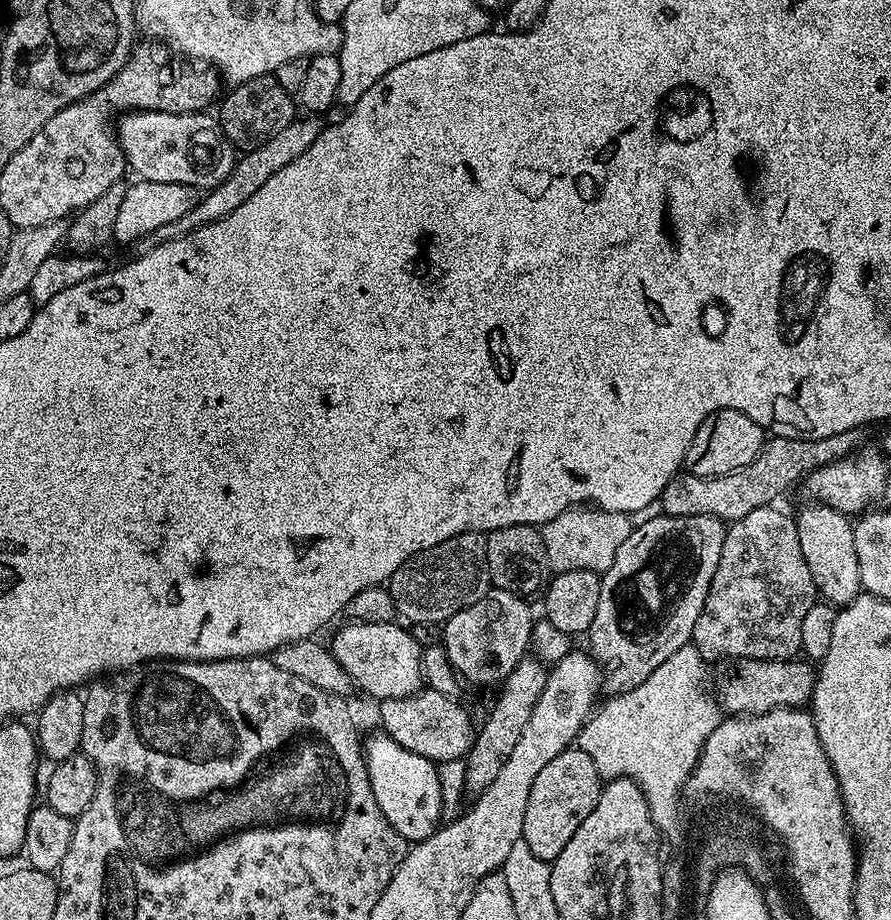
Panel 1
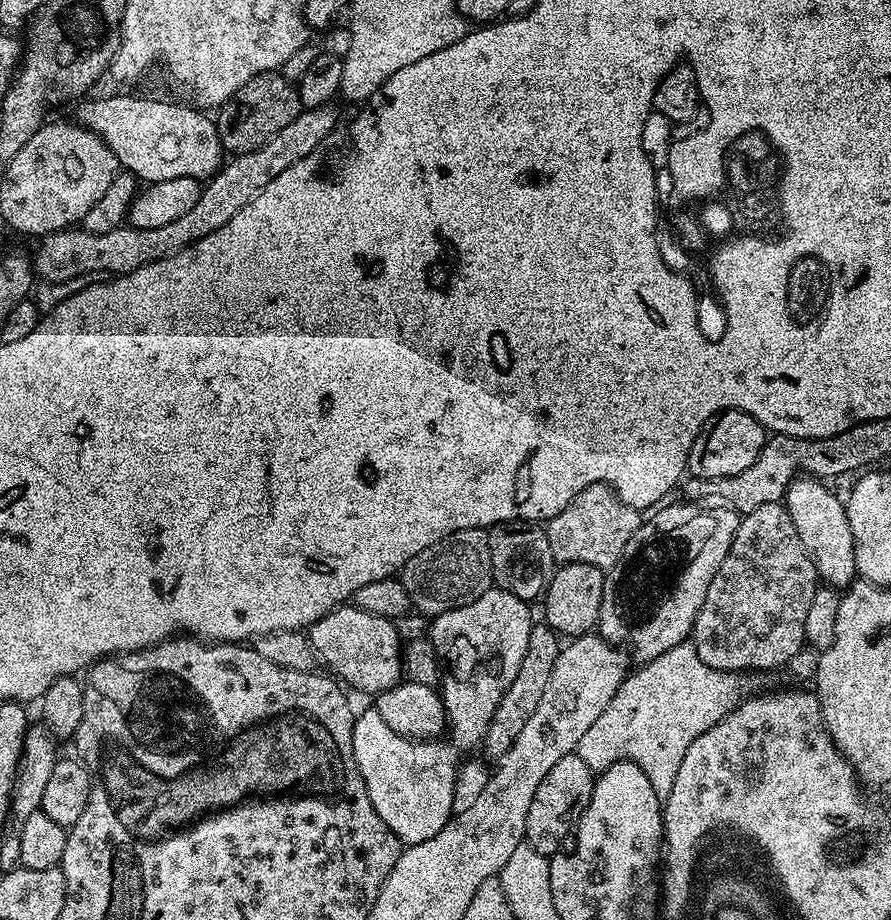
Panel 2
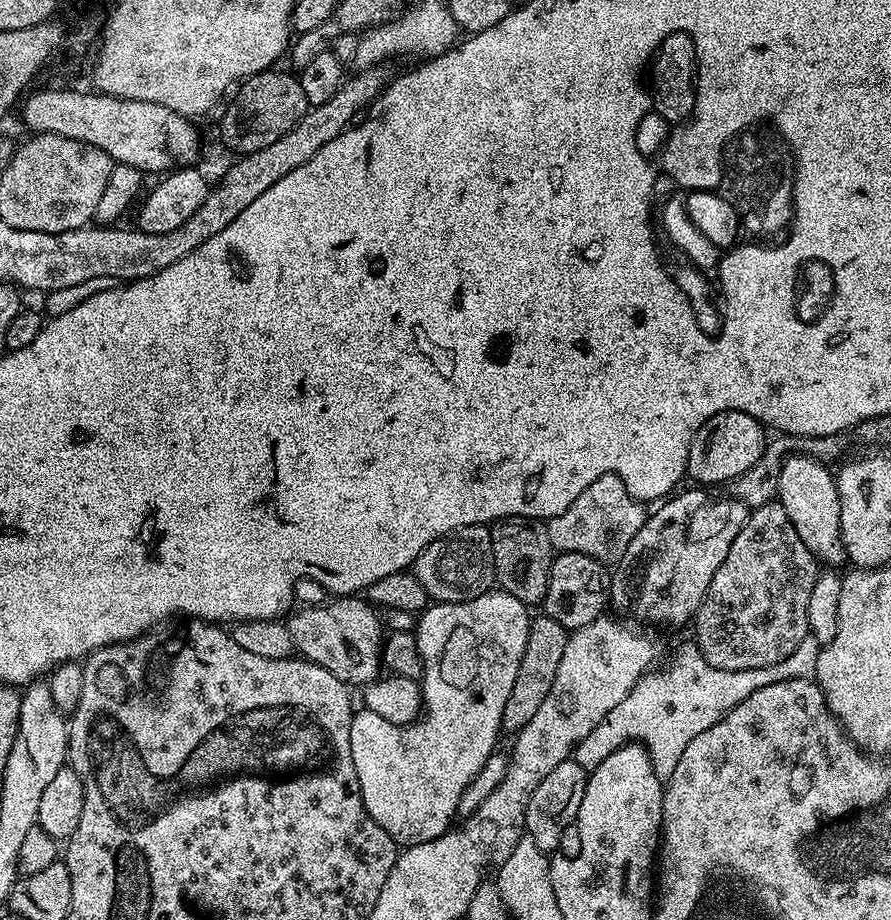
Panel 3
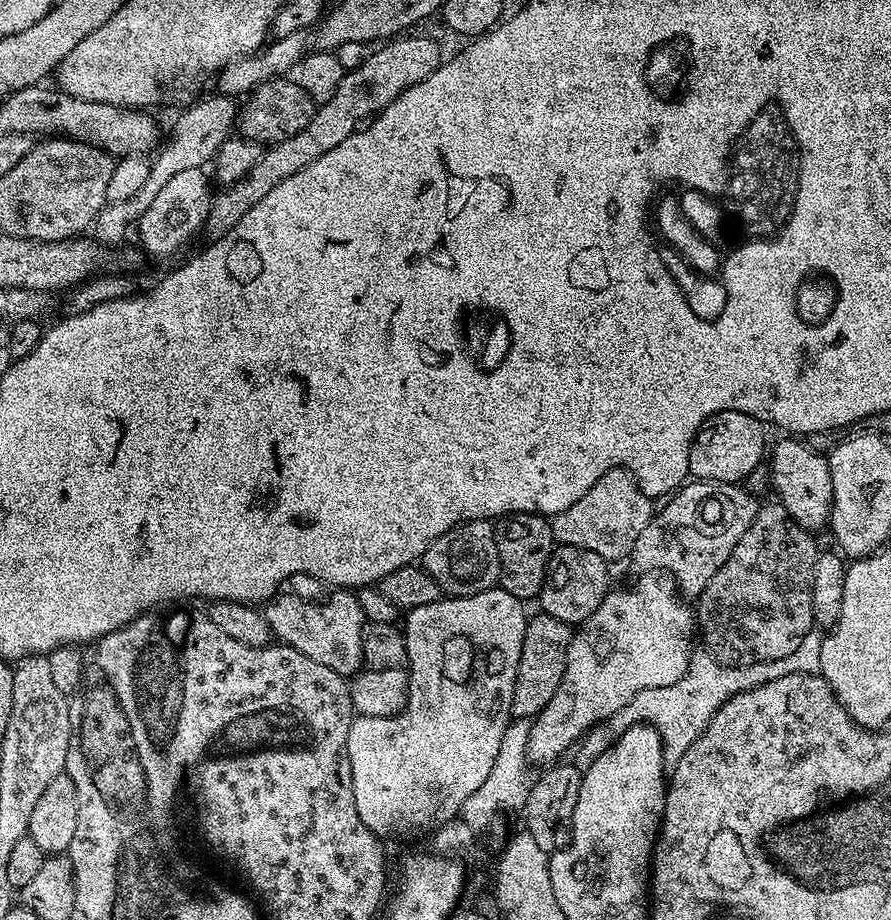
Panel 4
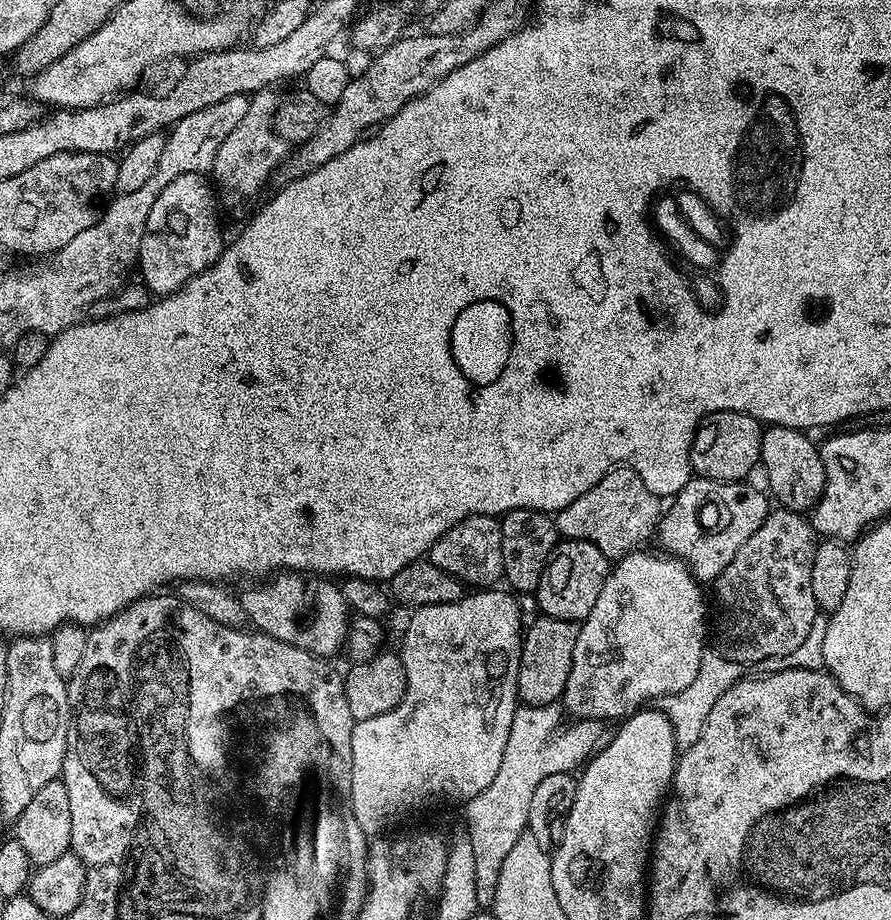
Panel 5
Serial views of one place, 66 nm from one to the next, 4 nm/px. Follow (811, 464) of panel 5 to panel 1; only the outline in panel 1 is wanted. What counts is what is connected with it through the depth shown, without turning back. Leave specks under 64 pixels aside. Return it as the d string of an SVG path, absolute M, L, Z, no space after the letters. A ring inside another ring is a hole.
M812 502L809 505L809 508L802 509L798 514L795 513L794 519L798 530L798 543L802 545L802 558L806 558L806 566L810 566L810 578L814 578L816 591L833 606L854 602L854 598L862 592L860 587L862 574L858 574L858 550L854 550L853 521L845 513L825 504Z

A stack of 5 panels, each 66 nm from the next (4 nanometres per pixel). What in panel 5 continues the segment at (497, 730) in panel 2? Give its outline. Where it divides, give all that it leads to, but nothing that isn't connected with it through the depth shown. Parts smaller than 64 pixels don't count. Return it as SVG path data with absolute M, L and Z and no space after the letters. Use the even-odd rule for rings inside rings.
M543 614L527 625L516 679L516 694L521 705L537 708L556 704L563 697L566 678L570 678L570 662L574 662L574 642L578 642L579 633L579 623Z

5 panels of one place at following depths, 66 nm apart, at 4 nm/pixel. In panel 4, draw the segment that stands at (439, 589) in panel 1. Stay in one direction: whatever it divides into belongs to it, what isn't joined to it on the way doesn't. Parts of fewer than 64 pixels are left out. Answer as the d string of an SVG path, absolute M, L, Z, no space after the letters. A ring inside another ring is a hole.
M468 520L465 524L455 524L427 548L422 557L422 567L430 574L430 578L434 578L434 582L438 582L441 593L448 596L482 594L486 590L497 587L500 579L500 563L498 562L498 546L493 521Z

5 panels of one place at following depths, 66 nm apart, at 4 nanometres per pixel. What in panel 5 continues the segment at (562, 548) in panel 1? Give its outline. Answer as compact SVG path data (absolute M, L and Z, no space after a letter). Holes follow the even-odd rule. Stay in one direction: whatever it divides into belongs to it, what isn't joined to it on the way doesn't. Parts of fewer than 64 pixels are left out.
M627 466L609 468L606 475L582 498L574 498L570 506L555 513L557 533L565 540L590 542L602 550L609 562L615 562L641 547L643 540L652 540L662 515L661 497L655 496L642 478Z

